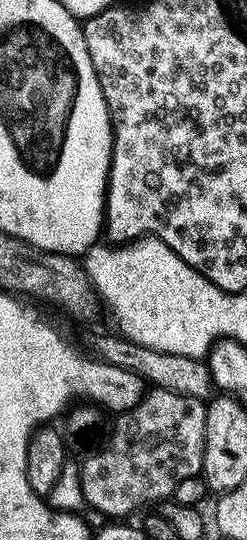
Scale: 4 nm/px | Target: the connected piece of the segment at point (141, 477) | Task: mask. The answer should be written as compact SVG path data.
M154 386L136 406L117 413L113 418L114 425L110 428L106 445L96 449L82 464L82 496L96 511L110 516L106 518L126 518L129 512L145 504L157 505L173 497L176 486L180 486L184 478L201 473L206 449L206 404L201 399Z

